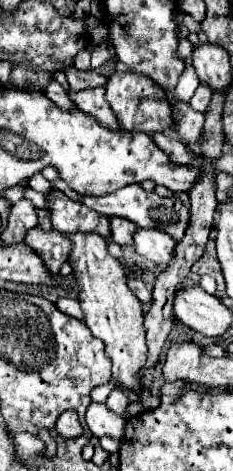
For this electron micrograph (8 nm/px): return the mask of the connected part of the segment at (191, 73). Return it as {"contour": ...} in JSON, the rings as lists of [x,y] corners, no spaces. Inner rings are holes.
{"contour":[[[190,65],[190,67],[186,67],[186,69],[184,69],[184,75],[180,77],[180,81],[178,81],[176,89],[174,89],[176,99],[178,99],[178,101],[182,101],[182,103],[188,103],[188,101],[190,101],[190,97],[194,95],[194,91],[196,91],[196,87],[198,87],[198,85],[200,85],[200,79],[196,77],[194,67],[192,67],[192,65]]]}

